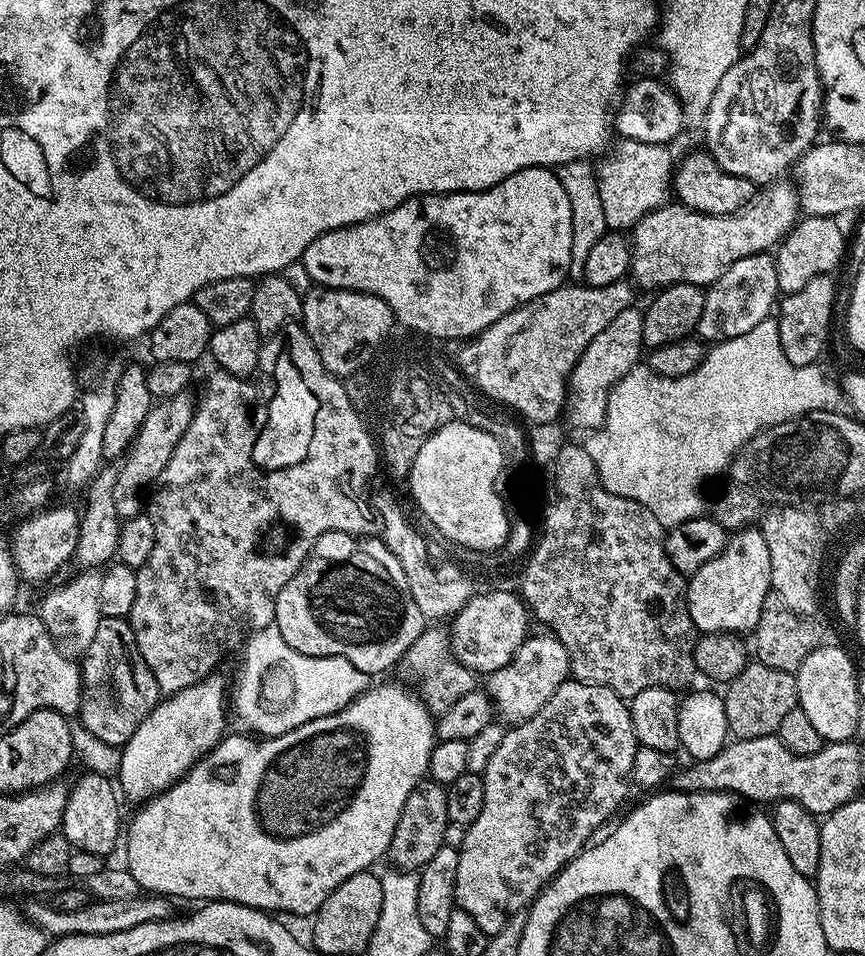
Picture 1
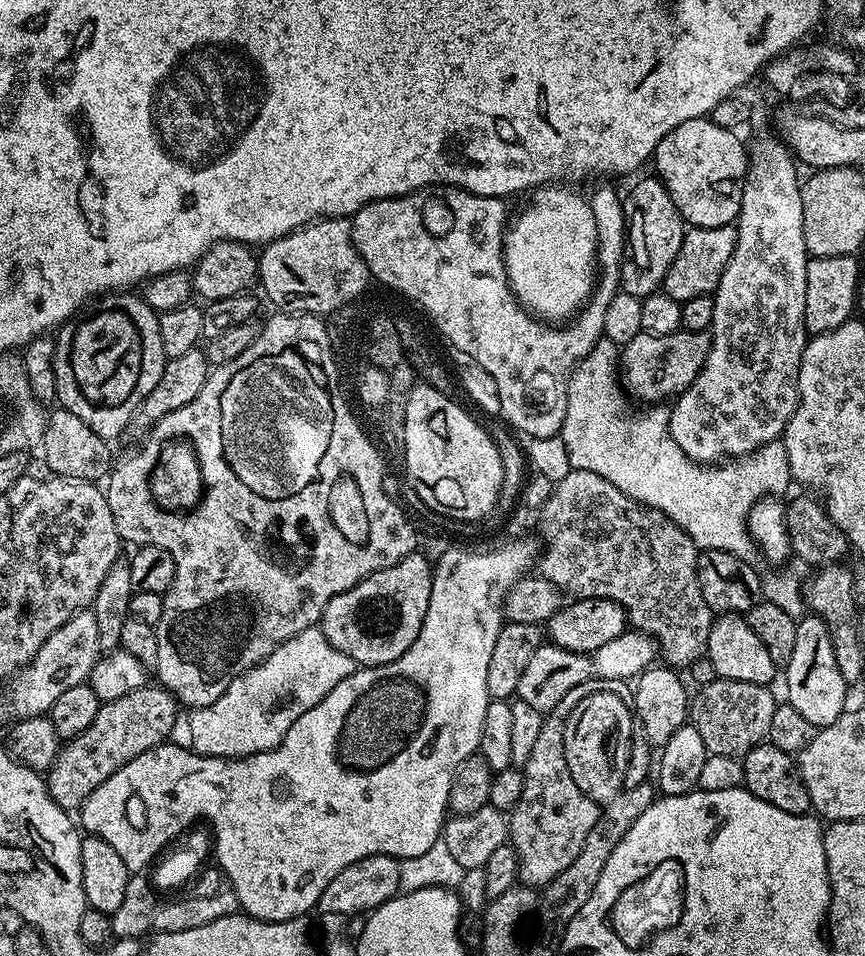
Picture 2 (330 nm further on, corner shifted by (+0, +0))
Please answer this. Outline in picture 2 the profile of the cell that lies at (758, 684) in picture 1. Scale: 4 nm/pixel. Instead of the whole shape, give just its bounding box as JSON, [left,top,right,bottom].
[690,678,778,758]

